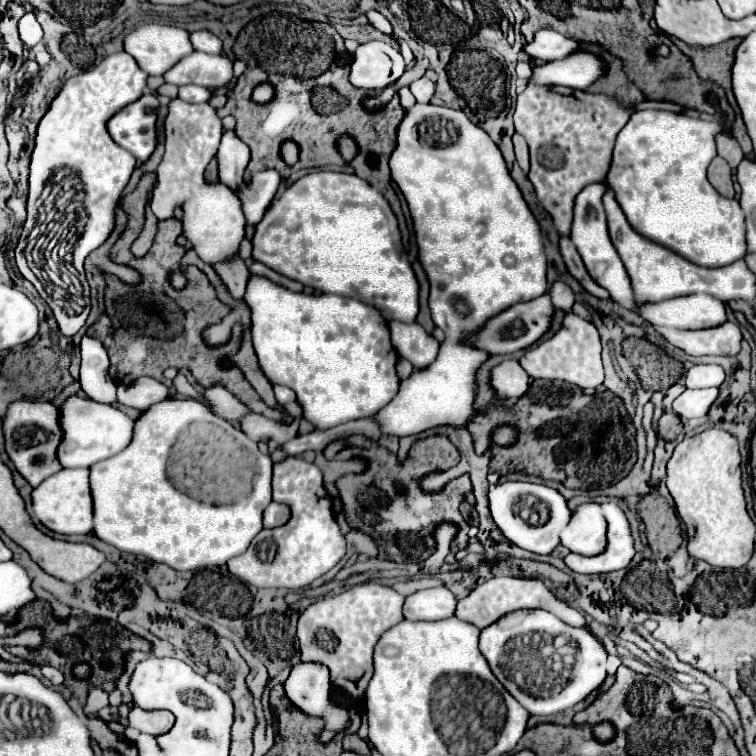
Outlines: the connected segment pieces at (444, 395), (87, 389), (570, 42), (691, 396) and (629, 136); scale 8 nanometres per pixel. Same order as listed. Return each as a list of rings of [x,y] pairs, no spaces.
[[[420,103],[408,109],[398,129],[398,147],[390,157],[390,169],[392,179],[398,183],[410,205],[418,241],[418,257],[430,279],[432,319],[444,331],[446,339],[440,343],[436,361],[404,379],[398,395],[374,415],[374,421],[378,423],[382,437],[420,435],[442,425],[462,429],[468,427],[472,417],[478,413],[474,407],[478,395],[476,377],[478,369],[490,359],[486,349],[472,345],[472,337],[490,317],[502,313],[502,309],[510,309],[510,305],[522,301],[532,301],[548,291],[544,233],[520,187],[512,179],[502,151],[490,135],[484,133],[484,129],[466,117],[464,111]]]
[[[84,335],[82,343],[82,365],[80,365],[80,385],[82,391],[98,403],[114,403],[116,401],[116,383],[112,381],[108,373],[108,353],[104,345],[94,339]]]
[[[542,29],[536,33],[532,43],[526,43],[524,51],[536,59],[538,63],[548,63],[554,59],[562,59],[570,55],[574,49],[578,49],[578,43],[574,39],[568,39],[552,29]]]
[[[710,387],[710,389],[686,389],[674,401],[674,411],[684,419],[706,417],[710,407],[716,403],[718,395],[720,395],[720,389],[716,389],[716,387]]]
[[[656,109],[636,111],[618,133],[612,167],[606,177],[606,183],[614,191],[626,219],[638,233],[700,267],[724,267],[746,255],[746,217],[738,199],[722,197],[706,179],[706,169],[716,155],[714,135],[718,131],[720,125],[692,119],[684,113]]]

